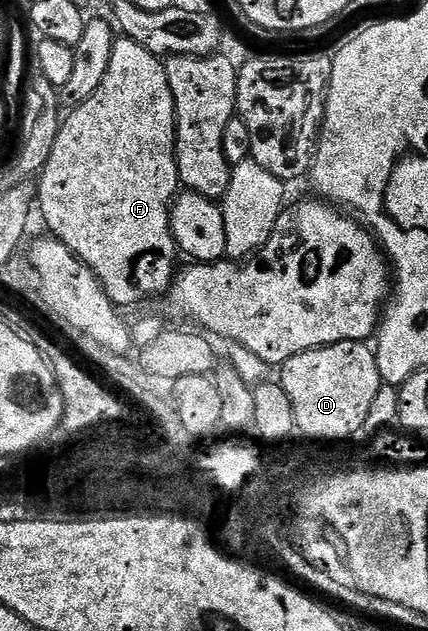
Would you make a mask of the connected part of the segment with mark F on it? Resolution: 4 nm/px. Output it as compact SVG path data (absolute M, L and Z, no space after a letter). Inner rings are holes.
M123 36L117 37L114 52L110 52L110 69L106 71L102 84L98 84L98 92L94 92L94 96L90 96L90 100L75 107L69 114L72 115L69 118L67 115L61 121L58 140L54 140L54 152L50 152L50 160L38 175L38 183L40 182L38 214L44 217L44 222L48 225L47 233L62 244L66 244L66 248L70 248L70 252L78 255L92 269L94 276L102 284L106 296L117 308L139 307L148 302L147 298L152 298L155 294L163 295L172 285L172 280L178 273L178 265L176 266L178 251L172 235L172 215L170 213L170 207L176 201L178 191L181 189L176 163L176 105L174 104L174 92L170 92L170 80L164 71L164 62L157 55L142 48L142 44L134 44L134 40Z

